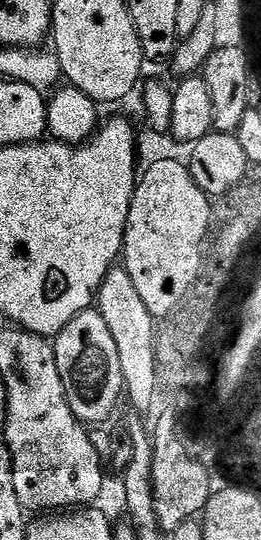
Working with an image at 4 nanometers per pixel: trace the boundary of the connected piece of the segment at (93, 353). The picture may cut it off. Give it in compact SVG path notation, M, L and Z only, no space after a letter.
M88 309L73 317L73 321L69 321L69 325L65 325L65 329L54 336L53 346L69 409L73 409L75 416L84 425L106 424L103 422L114 413L119 394L120 397L124 394L125 386L116 342L109 333L109 326L102 313L98 309Z

